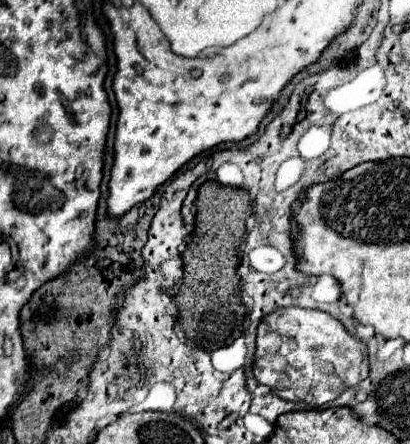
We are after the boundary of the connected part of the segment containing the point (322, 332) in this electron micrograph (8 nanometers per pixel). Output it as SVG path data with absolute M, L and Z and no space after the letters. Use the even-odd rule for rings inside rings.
M281 307L261 319L255 343L255 379L287 401L321 407L369 375L367 347L325 311Z

